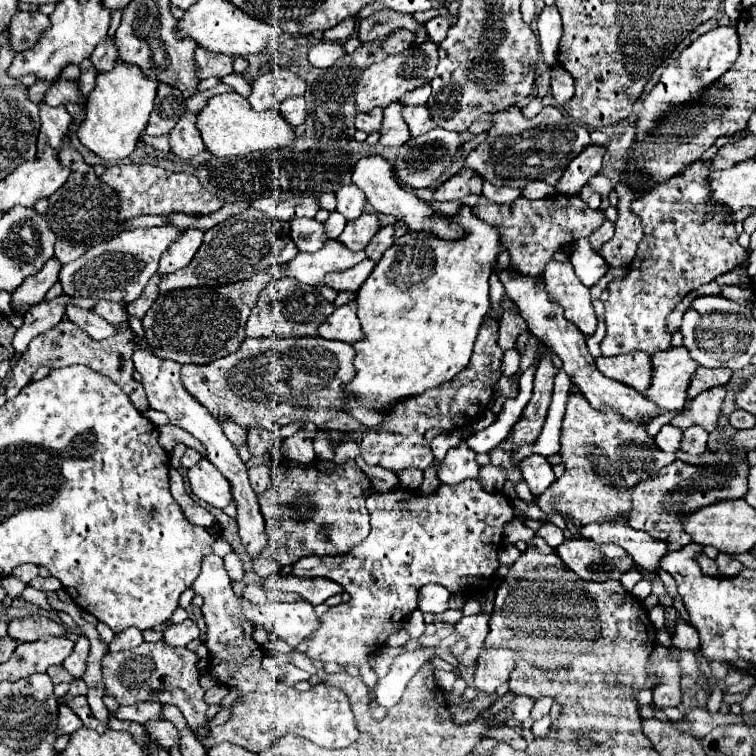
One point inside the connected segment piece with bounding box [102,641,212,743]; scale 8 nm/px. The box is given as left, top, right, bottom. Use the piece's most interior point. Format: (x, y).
(154, 671)

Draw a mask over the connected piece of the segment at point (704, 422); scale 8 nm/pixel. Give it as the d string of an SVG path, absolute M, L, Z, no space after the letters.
M712 387L704 393L700 393L692 405L688 407L686 413L678 415L672 419L672 425L678 429L688 429L690 425L700 425L704 427L708 433L712 433L718 427L718 419L720 419L720 407L722 401L726 397L728 387Z

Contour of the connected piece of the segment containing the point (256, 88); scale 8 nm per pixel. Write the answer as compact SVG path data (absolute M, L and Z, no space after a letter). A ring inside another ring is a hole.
M272 69L252 83L252 93L248 101L256 111L280 109L280 103L286 97L304 95L304 91L306 81L300 75L290 69Z

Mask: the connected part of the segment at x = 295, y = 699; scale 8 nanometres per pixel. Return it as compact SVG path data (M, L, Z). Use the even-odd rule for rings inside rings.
M218 555L204 557L202 571L196 577L192 589L194 593L204 597L202 613L208 627L206 647L210 651L212 675L228 687L238 687L242 695L242 701L232 707L232 717L224 725L214 727L212 735L206 739L206 747L230 741L252 753L260 753L284 733L300 735L320 747L348 747L358 739L356 719L344 691L320 683L314 685L310 691L300 693L294 687L286 687L268 679L266 671L260 667L262 651L260 645L256 645L256 641L252 639L254 625L264 625L272 635L283 638L295 649L318 627L318 617L312 605L308 605L306 601L298 601L268 603L260 607L246 599L238 599L232 591L224 561Z

